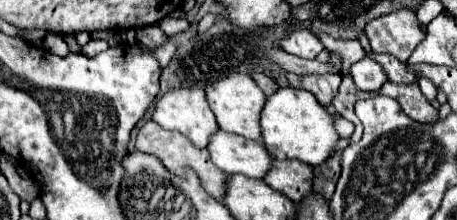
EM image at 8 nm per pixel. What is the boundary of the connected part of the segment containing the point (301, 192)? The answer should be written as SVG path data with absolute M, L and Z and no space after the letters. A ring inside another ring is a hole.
M274 160L274 170L270 170L270 176L266 176L264 182L300 204L312 190L312 178L312 168L298 160Z

